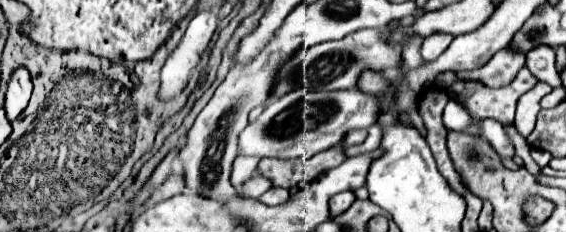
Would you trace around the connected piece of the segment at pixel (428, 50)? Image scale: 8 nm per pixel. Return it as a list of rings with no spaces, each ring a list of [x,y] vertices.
[[[440,33],[429,35],[423,45],[421,45],[421,57],[425,61],[431,61],[431,59],[437,59],[441,53],[449,47],[449,43],[453,41],[451,35],[442,35]]]

